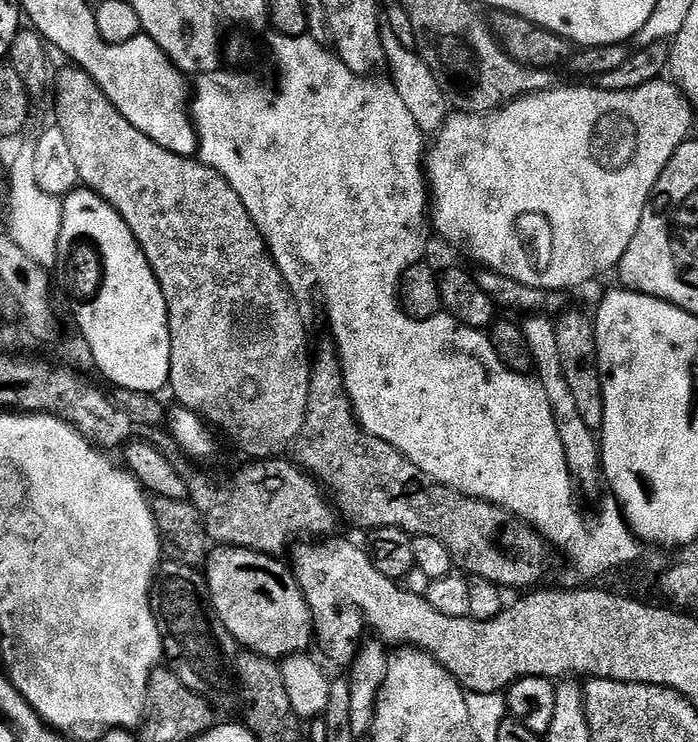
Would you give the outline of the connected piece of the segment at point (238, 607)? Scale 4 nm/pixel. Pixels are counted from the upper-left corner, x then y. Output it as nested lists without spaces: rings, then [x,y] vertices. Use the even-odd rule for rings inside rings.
[[[216,546],[212,555],[209,557],[206,565],[206,572],[208,572],[208,584],[206,580],[206,592],[208,588],[207,595],[210,597],[210,608],[215,615],[219,616],[220,621],[224,623],[224,628],[228,631],[229,637],[234,641],[237,640],[238,643],[244,644],[243,646],[249,652],[255,652],[257,657],[260,658],[285,658],[289,656],[294,656],[299,653],[307,653],[309,651],[311,644],[314,644],[314,637],[316,636],[316,625],[313,623],[312,611],[310,606],[306,602],[304,597],[304,591],[300,589],[300,584],[296,580],[293,571],[289,568],[289,565],[285,563],[283,559],[275,558],[272,555],[268,555],[264,552],[256,551],[252,548],[241,548],[235,546]]]

